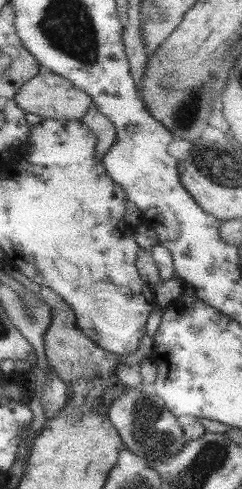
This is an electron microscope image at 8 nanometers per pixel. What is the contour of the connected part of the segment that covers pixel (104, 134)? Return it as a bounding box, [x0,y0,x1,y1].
[79,104,116,161]

